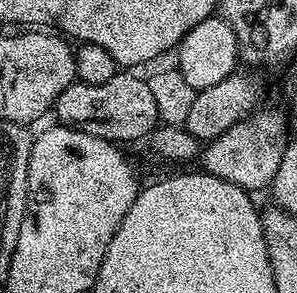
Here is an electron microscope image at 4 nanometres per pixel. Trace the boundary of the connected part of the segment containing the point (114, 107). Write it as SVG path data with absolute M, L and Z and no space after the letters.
M118 71L107 82L94 85L74 81L67 91L63 91L63 95L59 95L55 106L56 120L114 143L148 138L159 124L155 98L151 95L147 80L132 77L129 73L132 72Z

